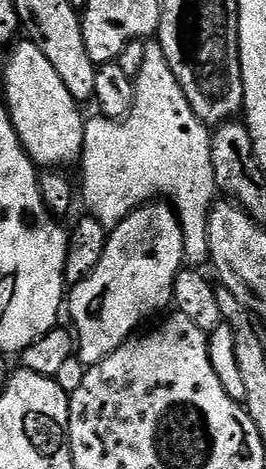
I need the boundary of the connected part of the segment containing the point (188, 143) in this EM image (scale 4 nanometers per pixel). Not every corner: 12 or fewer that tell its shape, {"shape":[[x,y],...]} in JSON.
{"shape":[[158,43],[129,115],[83,127],[81,205],[107,230],[162,199],[211,256],[212,130]]}

